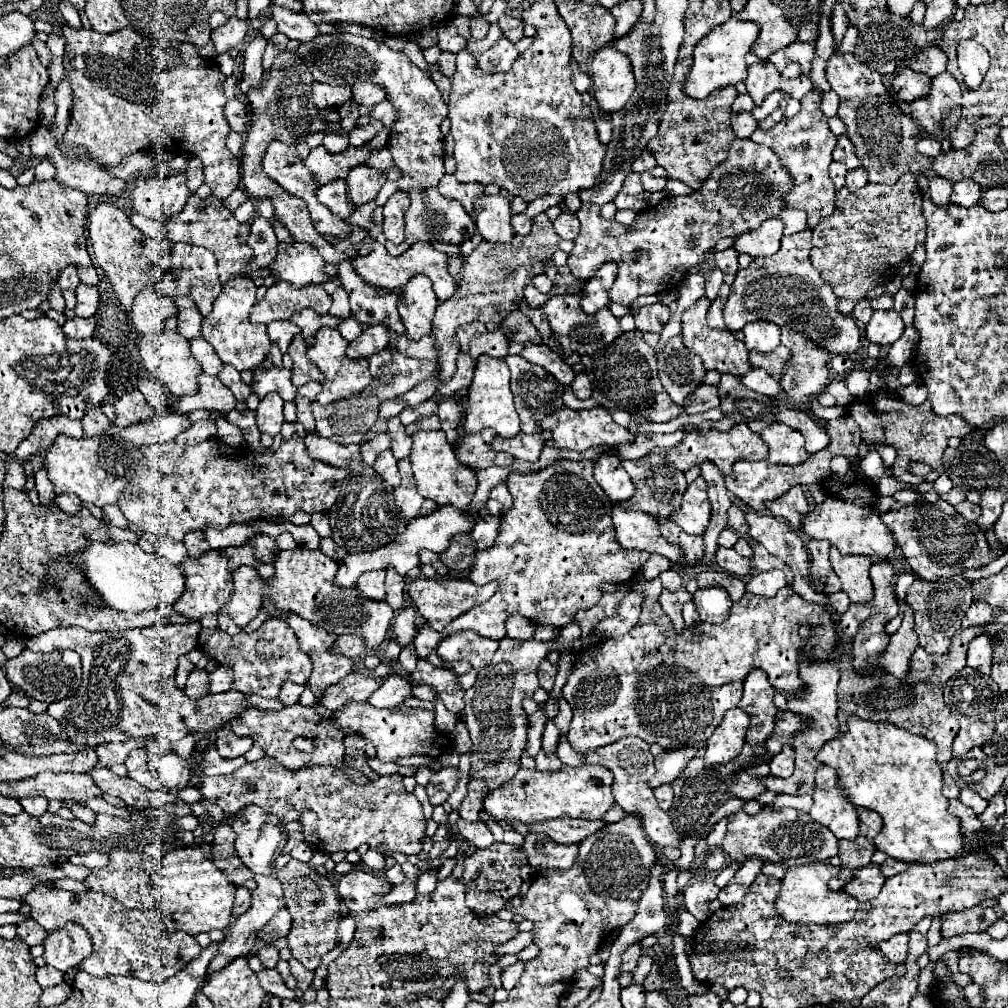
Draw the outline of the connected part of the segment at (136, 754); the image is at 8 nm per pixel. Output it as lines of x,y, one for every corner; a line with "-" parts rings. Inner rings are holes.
137,748
129,754
129,758
125,760
125,766
127,766
127,776
129,778
135,778
139,784
143,786
149,786
149,788
161,788
163,784
159,780
155,780
149,770
147,770
147,756
145,756
145,750
143,748

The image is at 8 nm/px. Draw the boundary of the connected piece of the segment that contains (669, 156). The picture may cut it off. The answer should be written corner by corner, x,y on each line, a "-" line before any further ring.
683,76
673,78
667,92
667,108
659,122
659,134
647,144
647,148
655,152
657,164
667,170
667,178
677,178
699,190
711,170
727,158
731,140
735,138
731,128
731,104
737,90
735,86
727,86
723,90
715,90
705,100
695,100
681,92
679,82
683,82

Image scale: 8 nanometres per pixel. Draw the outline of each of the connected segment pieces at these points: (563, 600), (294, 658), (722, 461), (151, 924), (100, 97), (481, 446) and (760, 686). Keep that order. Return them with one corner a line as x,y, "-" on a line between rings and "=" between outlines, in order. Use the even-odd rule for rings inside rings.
557,460
545,470
533,472
533,474
509,474
507,488
513,496
513,506
501,516
499,524
499,536
493,546
481,550
475,554
475,564
471,568
469,580
475,584
485,585
491,580
497,580
497,592
491,596
491,600
471,608
471,612
465,612
459,616
459,620
453,620
447,624
443,632
435,632
429,626
423,626
415,636
415,650
419,658
427,658
427,654
447,636
461,632
461,630
473,630
485,638
501,640
506,636
503,624
507,616
511,614
523,614
535,624
551,624
555,628
565,628
575,620
575,614
579,610
589,610
591,606
597,606
601,600
601,584
603,582
625,582
637,576
637,570
647,560
647,552
639,550
625,550
617,540
611,524
611,512
613,504
607,500
607,494
603,488
593,480
593,462
591,460
=
269,618
259,632
249,636
245,640
243,636
233,640
235,644
227,648
215,648
215,628
201,628
199,632
199,646
205,654
209,654
215,662
233,668
235,672
235,682
233,688
243,692
243,694
259,694
263,698
275,698
281,684
285,680
291,680
295,684
307,684
309,674
311,674
311,660
307,654
299,650
299,642
293,634
293,630
279,618
-
255,642
255,644
253,644
=
739,424
739,426
733,426
731,430
727,432
719,432
719,430
709,430
705,436
697,434
695,430
687,432
685,438
669,450
667,454
667,460
673,462
675,466
679,464
681,468
693,468
697,466
699,462
703,460
711,460
717,464
717,468
729,476
733,472
733,464
737,460
765,460
767,458
767,444
763,444
763,440
759,440
757,434
753,434
747,424
=
37,884
27,896
23,896
23,902
31,906
31,918
47,932
61,928
69,920
77,920
77,924
89,930
93,938
93,954
87,958
87,964
81,964
79,968
89,972
91,976
129,974
141,980
161,982
183,970
187,962
201,952
201,946
195,942
193,936
185,932
169,934
155,910
129,912
127,908
123,908
123,904
119,904
111,896
105,896
103,892
85,890
73,894
69,890
=
51,22
53,24
53,34
63,34
67,38
67,46
65,46
65,52
67,56
71,58
71,64
73,64
73,72
71,72
71,88
73,88
73,108
71,108
71,122
65,130
65,134
61,136
61,140
57,142
59,150
63,156
67,156
69,160
73,158
85,158
85,152
97,160
99,164
103,166
119,166
127,156
135,154
135,152
145,152
145,150
163,150
163,152
173,152
173,154
185,154
187,158
195,156
203,162
203,172
205,172
205,184
211,188
213,196
225,200
235,188
239,188
239,182
241,182
241,166
239,166
239,158
235,158
227,146
225,146
225,140
231,132
231,126
227,124
227,118
223,114
223,108
225,108
225,94
223,94
223,82
225,82
225,74
219,70
217,62
215,60
205,60
199,56
199,48
195,48
195,44
171,44
169,40
155,40
155,38
143,38
141,34
129,30
129,28
123,28
123,30
117,30
115,34
99,34
95,30
73,30
69,26
63,26
59,28
59,24
=
491,428
477,434
465,434
455,450
457,460
471,468
489,468
489,466
509,468
515,458
503,452
495,452
491,448
493,438
495,438
495,432
491,432
=
759,668
747,674
743,682
743,698
739,708
745,710
751,718
747,728
745,742
747,744
763,744
775,726
775,704
773,704
775,688
767,682
767,674

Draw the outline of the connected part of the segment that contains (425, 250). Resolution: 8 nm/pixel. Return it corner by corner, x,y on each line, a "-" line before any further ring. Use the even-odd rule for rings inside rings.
377,244
373,248
373,252
369,252
367,256
355,256
351,260
355,272
359,272
359,276
367,282
367,284
373,284
373,286
381,286
381,288
401,288
411,276
415,274
425,274
431,278
433,282
433,290
437,294
437,298
443,302
447,298
451,298
451,276
447,272
447,254
441,254
441,252
435,252
431,244
413,244
407,252
403,252
401,256
389,256
385,246

